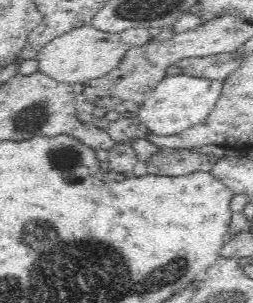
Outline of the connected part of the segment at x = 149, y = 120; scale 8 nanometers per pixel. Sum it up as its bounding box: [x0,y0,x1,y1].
[138,76,224,136]

